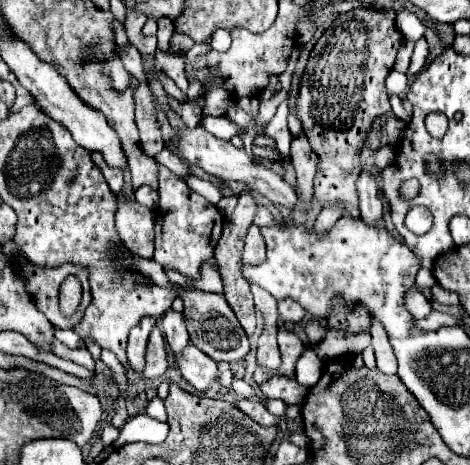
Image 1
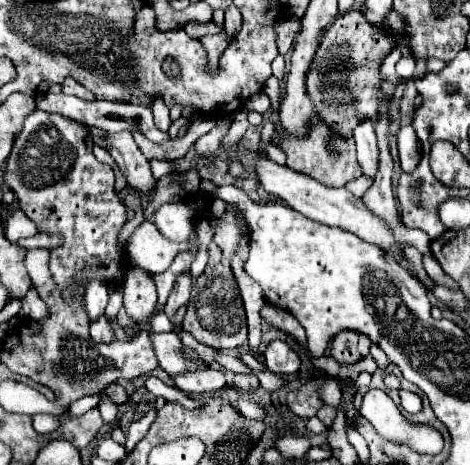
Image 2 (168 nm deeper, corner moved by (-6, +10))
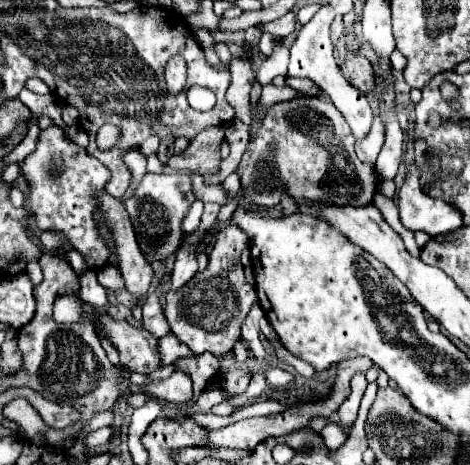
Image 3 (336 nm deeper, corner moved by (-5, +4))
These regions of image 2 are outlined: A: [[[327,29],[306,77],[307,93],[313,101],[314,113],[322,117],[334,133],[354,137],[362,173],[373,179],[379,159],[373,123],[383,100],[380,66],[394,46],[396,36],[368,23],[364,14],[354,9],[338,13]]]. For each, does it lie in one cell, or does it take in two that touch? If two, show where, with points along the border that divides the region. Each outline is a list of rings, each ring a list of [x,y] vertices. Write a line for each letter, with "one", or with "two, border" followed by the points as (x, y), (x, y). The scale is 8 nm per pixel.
A: two, border (372, 123), (367, 118), (363, 119), (352, 130), (353, 136)

